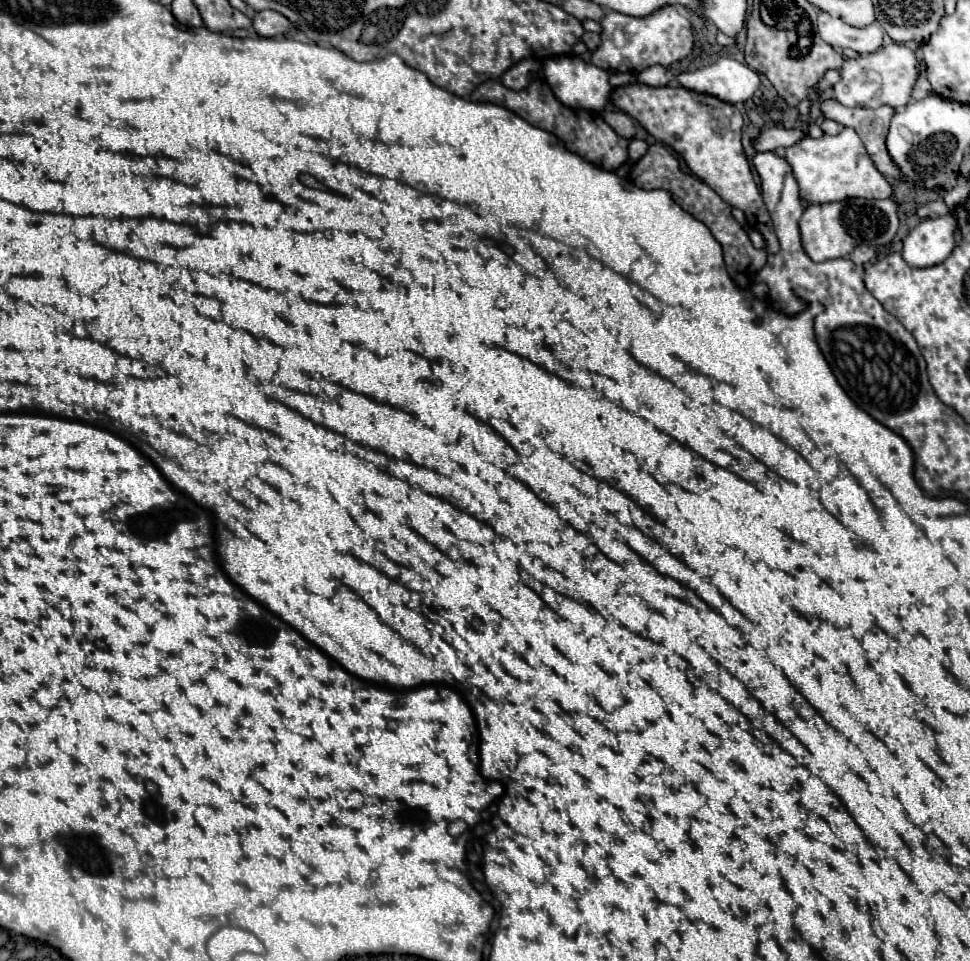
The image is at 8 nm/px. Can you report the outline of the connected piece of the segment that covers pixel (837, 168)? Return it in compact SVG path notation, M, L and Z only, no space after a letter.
M844 127L834 137L830 135L824 135L820 139L804 137L794 147L788 147L784 151L784 157L792 165L794 177L800 185L800 197L810 203L830 203L830 201L842 201L848 197L888 199L894 193L890 181L876 169L858 133L850 127Z

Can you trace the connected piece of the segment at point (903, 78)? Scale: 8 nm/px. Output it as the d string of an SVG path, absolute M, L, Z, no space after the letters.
M890 43L886 47L880 47L878 51L858 57L858 59L846 59L840 67L842 79L834 85L834 97L846 105L846 107L880 107L884 103L892 107L904 107L912 101L912 89L918 81L918 75L926 73L926 65L922 59L918 59L916 51Z

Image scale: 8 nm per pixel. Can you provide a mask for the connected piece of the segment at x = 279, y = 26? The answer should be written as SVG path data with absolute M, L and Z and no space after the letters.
M266 9L266 11L258 11L254 15L252 27L256 29L256 33L260 37L276 37L276 35L286 35L290 31L292 23L284 15Z

